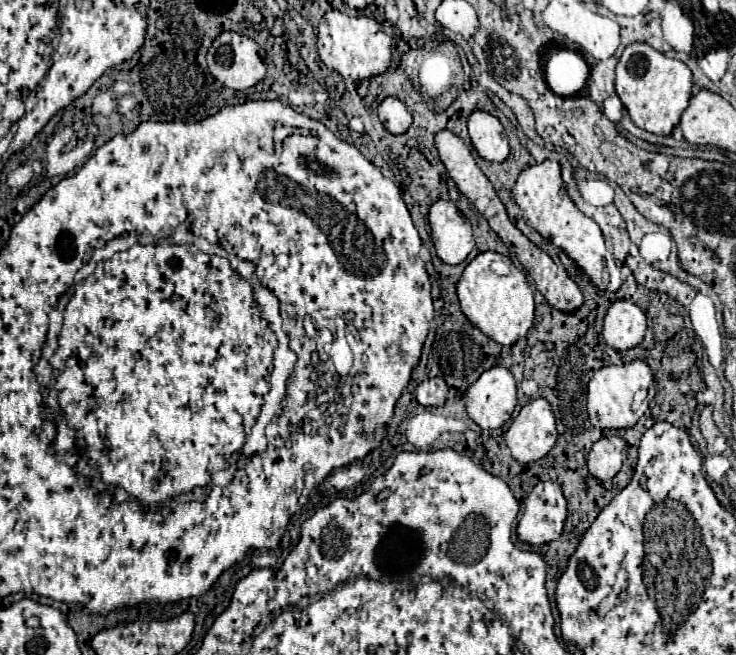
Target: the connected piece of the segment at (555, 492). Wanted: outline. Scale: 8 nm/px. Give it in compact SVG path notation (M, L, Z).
M538 482L524 502L524 514L518 522L518 538L530 546L542 546L558 540L566 520L566 498L560 484Z

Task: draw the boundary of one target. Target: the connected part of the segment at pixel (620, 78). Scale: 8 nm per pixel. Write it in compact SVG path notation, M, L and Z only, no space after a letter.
M646 42L628 44L616 64L616 94L620 96L632 122L658 136L668 136L680 122L680 116L692 96L692 86L692 72L684 62L668 58Z

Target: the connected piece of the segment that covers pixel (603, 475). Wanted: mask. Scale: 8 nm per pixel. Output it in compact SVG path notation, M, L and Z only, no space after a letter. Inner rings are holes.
M604 436L598 440L588 454L588 470L598 480L614 478L624 462L628 444L620 436Z

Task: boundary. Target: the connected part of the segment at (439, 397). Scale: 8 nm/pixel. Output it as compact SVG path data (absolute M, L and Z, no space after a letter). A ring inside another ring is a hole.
M444 378L424 380L416 388L416 398L422 406L444 406L446 396L448 396L448 386L446 386Z

